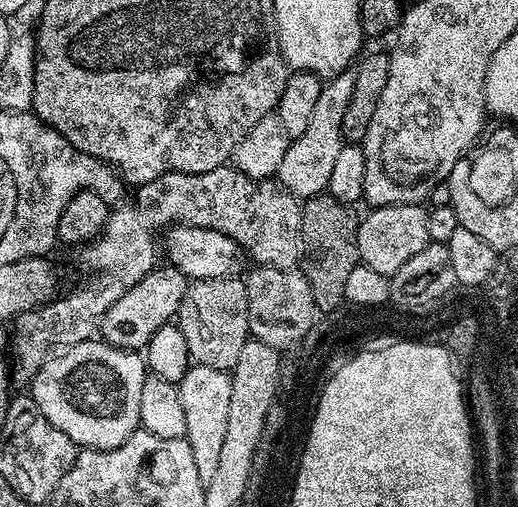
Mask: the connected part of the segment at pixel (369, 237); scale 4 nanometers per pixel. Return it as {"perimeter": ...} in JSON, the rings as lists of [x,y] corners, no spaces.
{"perimeter":[[[391,204],[382,208],[370,207],[368,211],[366,216],[360,217],[357,226],[359,261],[391,278],[407,258],[419,254],[423,246],[431,243],[427,234],[428,211],[421,204]]]}

